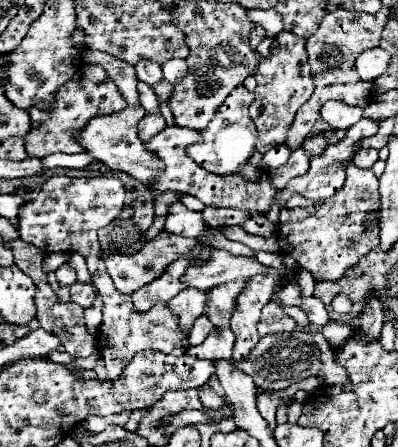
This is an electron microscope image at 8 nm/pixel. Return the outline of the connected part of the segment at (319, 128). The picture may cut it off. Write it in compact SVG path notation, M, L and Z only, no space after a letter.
M321 119L315 123L313 133L311 133L311 135L305 139L305 143L303 143L303 149L305 149L305 155L307 155L307 157L323 155L325 147L329 145L327 139L323 137L323 133L325 133L327 129L329 129L329 125L327 125L327 123L321 123Z

